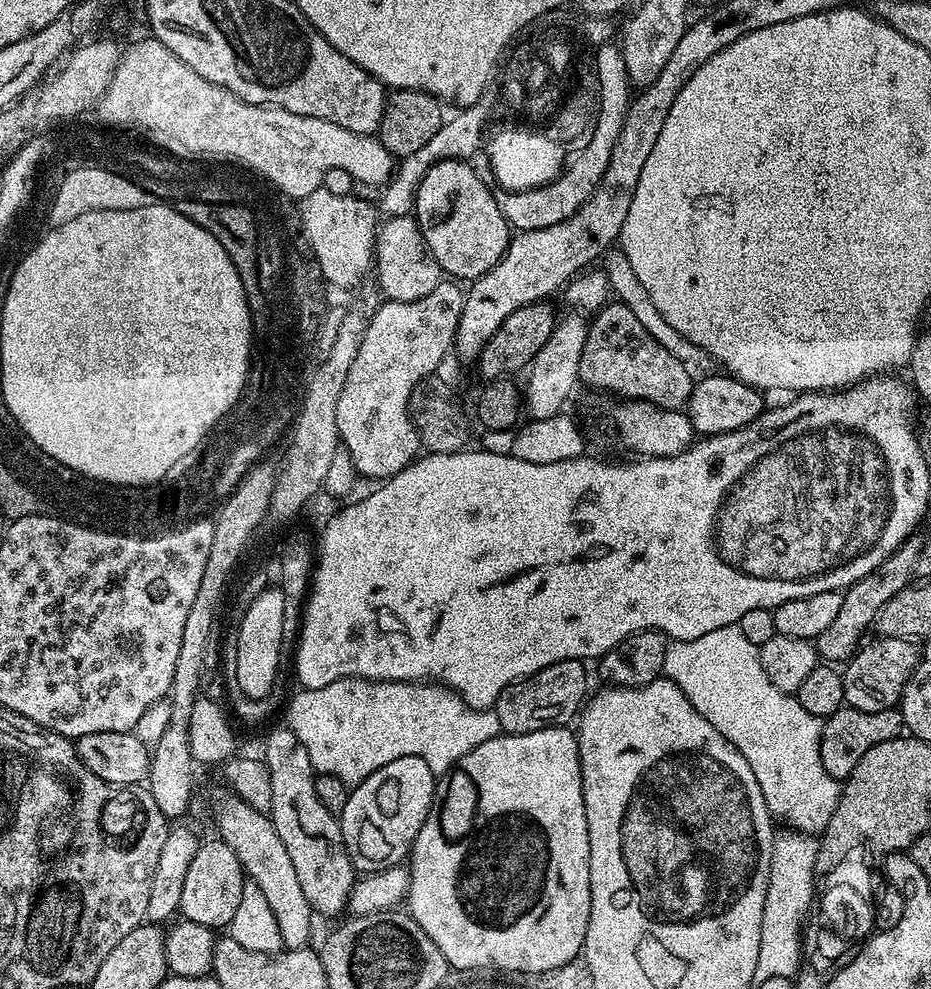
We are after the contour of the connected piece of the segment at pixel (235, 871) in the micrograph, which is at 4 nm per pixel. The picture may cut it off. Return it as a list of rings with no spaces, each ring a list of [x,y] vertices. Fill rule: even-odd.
[[[219,838],[208,840],[205,844],[203,841],[186,868],[179,915],[213,930],[227,929],[242,902],[245,883],[244,868],[238,862],[238,854],[234,854],[234,850],[230,850],[230,846]]]

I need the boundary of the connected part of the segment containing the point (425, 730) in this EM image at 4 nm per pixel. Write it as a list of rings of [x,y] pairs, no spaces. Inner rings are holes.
[[[344,676],[330,682],[330,686],[305,688],[287,701],[287,727],[306,746],[312,768],[317,774],[342,778],[349,786],[361,784],[370,774],[382,770],[390,762],[407,756],[417,756],[430,766],[438,778],[443,778],[456,767],[470,750],[501,735],[498,714],[494,710],[471,708],[451,688],[436,682],[409,682],[407,680],[365,680],[363,676]]]

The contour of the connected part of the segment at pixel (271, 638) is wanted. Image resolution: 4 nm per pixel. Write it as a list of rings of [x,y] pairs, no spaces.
[[[267,586],[258,592],[252,600],[247,601],[240,624],[235,625],[238,638],[237,678],[238,685],[250,698],[260,700],[274,686],[274,678],[282,671],[280,664],[280,643],[284,640],[284,611],[286,598],[284,589],[279,586]]]

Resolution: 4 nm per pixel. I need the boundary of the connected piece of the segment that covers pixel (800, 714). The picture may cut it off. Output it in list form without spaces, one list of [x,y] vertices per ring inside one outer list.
[[[738,626],[710,630],[710,634],[702,634],[702,638],[693,640],[673,640],[669,643],[664,659],[663,675],[686,694],[686,698],[750,762],[750,770],[754,770],[754,778],[758,778],[758,790],[762,790],[762,798],[768,811],[781,825],[789,829],[809,834],[823,833],[840,801],[841,781],[826,774],[820,739],[824,725],[821,717],[810,714],[810,710],[802,710],[795,695],[778,690],[770,678],[766,678],[766,670],[762,670],[760,650],[754,642],[749,642],[742,635]]]

